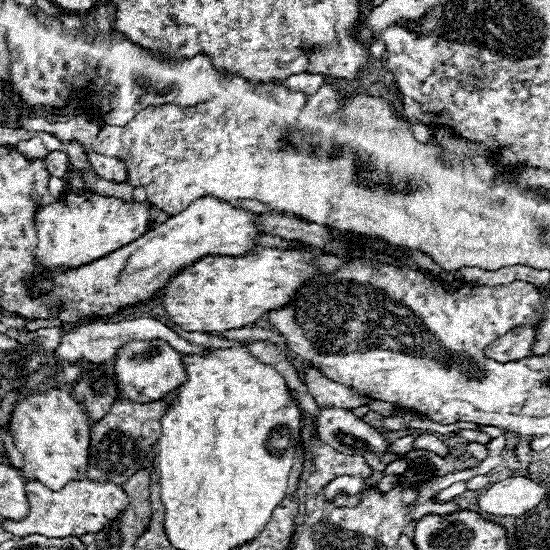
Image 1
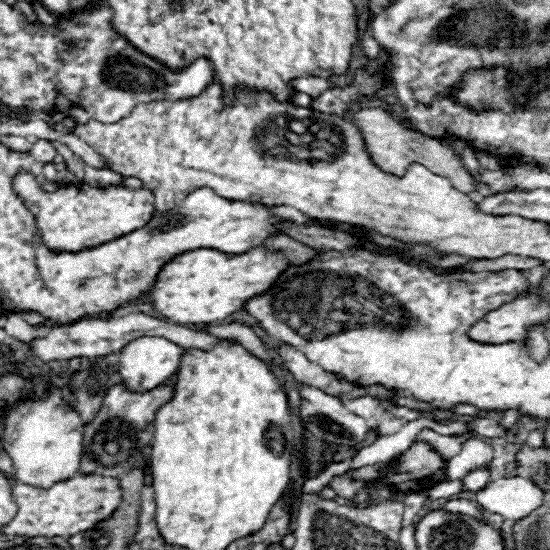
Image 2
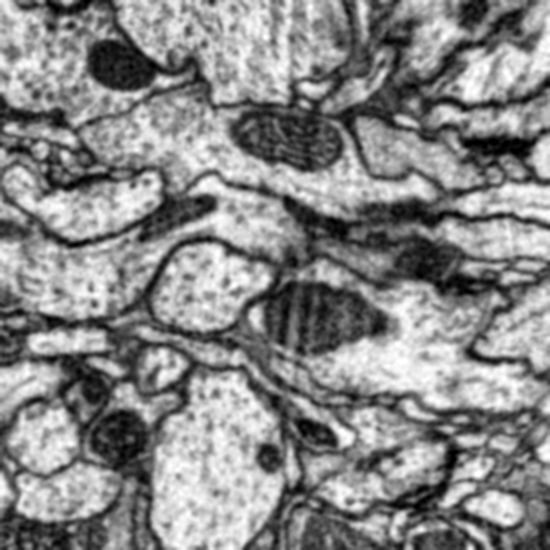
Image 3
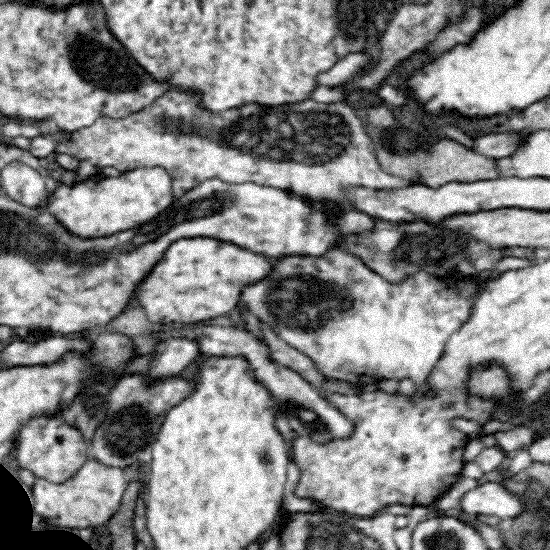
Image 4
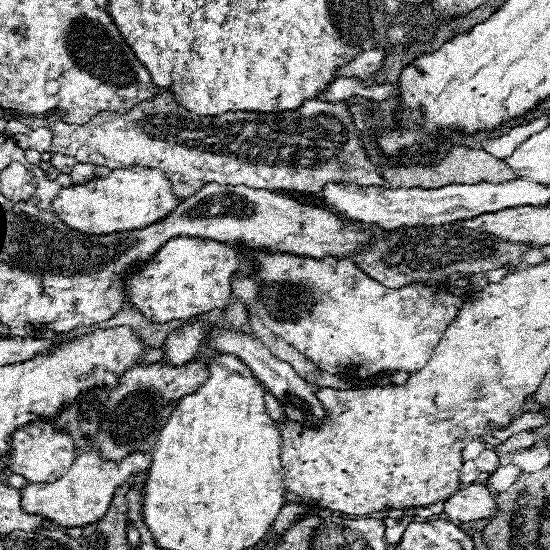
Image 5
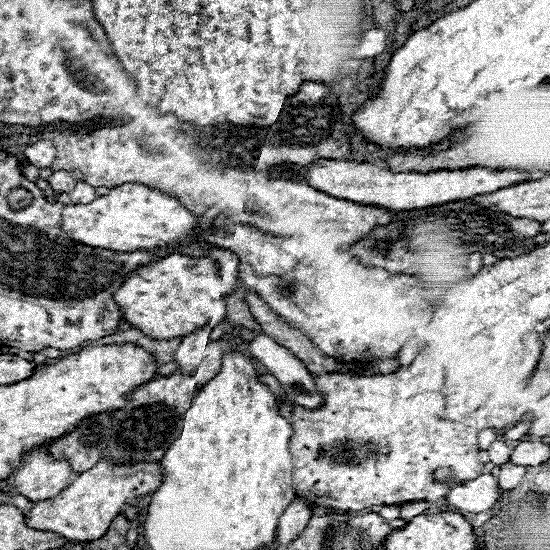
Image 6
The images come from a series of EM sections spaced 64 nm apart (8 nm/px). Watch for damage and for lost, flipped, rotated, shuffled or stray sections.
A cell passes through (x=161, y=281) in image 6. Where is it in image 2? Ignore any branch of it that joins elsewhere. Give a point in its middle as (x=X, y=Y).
(x=205, y=286)

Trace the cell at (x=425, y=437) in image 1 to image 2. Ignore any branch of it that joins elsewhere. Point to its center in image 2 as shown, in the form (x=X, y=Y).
(x=449, y=446)

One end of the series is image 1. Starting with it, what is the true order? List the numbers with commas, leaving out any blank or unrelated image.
1, 2, 3, 4, 5, 6

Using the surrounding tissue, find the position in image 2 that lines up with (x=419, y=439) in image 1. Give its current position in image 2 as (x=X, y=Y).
(x=418, y=430)

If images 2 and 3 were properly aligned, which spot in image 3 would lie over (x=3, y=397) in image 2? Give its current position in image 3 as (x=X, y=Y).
(x=8, y=390)

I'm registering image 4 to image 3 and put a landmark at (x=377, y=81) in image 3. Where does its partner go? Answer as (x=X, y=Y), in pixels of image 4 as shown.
(x=387, y=72)

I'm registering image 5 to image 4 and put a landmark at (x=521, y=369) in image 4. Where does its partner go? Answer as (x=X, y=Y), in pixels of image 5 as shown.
(x=515, y=375)

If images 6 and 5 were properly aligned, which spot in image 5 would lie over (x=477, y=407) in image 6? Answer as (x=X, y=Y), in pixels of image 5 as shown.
(x=467, y=416)

